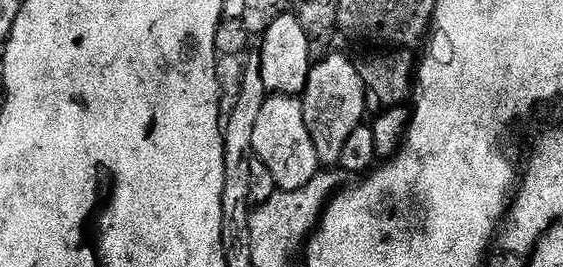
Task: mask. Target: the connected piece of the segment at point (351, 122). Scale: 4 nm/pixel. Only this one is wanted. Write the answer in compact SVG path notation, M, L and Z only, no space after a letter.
M329 55L322 63L314 62L309 68L309 80L303 94L301 104L305 110L307 129L311 133L311 141L315 145L318 164L336 168L343 157L343 145L347 145L347 137L362 126L365 115L365 99L367 92L361 80L358 64L352 63L345 55Z

